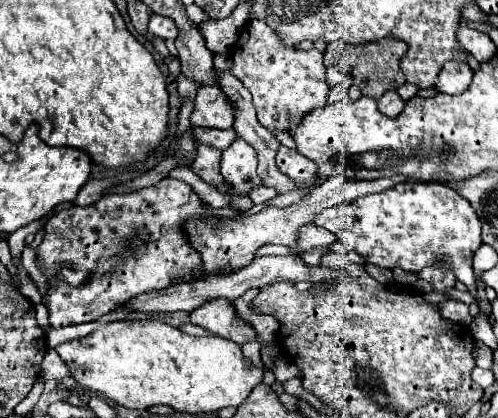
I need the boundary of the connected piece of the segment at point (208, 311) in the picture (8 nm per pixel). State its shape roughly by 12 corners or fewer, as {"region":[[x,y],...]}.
{"region":[[225,298],[207,300],[191,322],[237,344],[257,340],[255,328]]}

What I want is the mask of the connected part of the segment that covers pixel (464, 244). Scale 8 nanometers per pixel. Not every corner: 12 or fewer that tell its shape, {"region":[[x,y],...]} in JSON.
{"region":[[439,182],[313,218],[381,268],[453,270],[477,300],[481,224]]}

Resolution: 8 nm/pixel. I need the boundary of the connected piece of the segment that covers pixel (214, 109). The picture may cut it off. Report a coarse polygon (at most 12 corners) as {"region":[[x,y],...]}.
{"region":[[201,86],[193,126],[231,128],[233,110],[217,86]]}

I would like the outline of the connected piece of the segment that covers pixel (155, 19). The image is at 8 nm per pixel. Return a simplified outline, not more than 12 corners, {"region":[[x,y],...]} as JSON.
{"region":[[153,14],[149,32],[159,38],[175,38],[173,20]]}

